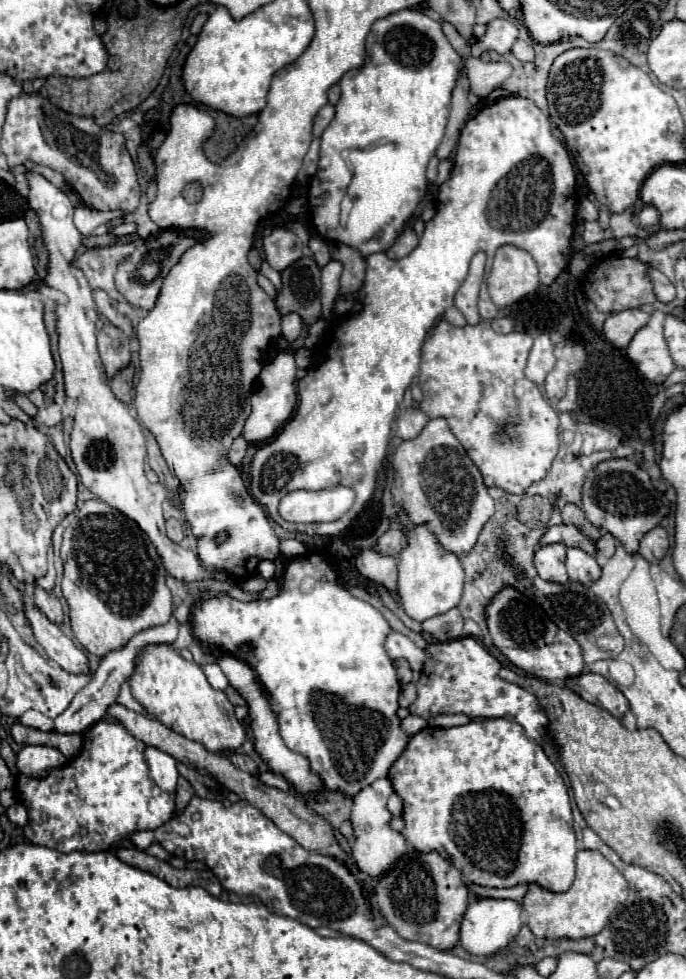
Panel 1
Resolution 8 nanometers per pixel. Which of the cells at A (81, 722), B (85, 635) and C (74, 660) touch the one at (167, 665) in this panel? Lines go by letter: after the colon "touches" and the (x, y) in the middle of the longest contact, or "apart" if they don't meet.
A: touches (143, 652)
B: apart
C: apart

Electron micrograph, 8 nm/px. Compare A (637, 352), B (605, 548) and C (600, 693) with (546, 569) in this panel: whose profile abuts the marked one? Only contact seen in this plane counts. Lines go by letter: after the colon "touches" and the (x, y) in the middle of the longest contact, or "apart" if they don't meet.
A: apart
B: apart
C: apart

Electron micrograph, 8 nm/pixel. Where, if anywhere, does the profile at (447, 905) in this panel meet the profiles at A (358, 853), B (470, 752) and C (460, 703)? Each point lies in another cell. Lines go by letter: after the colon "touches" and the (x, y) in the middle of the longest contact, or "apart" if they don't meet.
A: touches (391, 865)
B: touches (446, 857)
C: apart

